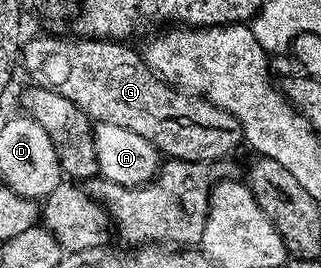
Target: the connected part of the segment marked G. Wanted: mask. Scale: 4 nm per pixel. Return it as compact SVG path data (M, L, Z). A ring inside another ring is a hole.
M34 38L31 42L29 39L22 60L29 65L33 85L59 91L95 123L120 124L120 128L144 136L167 159L212 163L229 159L233 150L243 145L242 126L233 114L161 82L142 61L139 51L126 46L118 40L57 42L54 38Z

